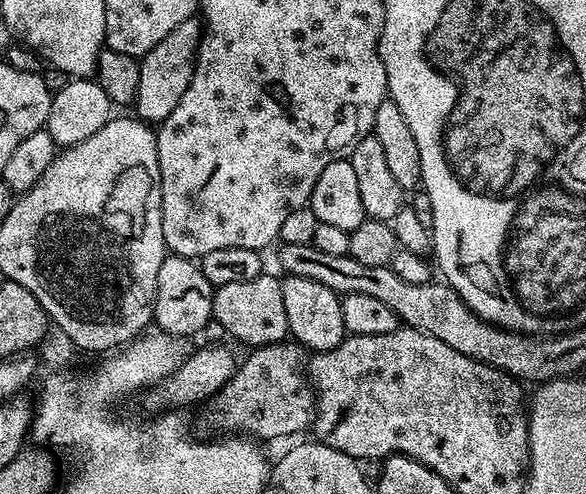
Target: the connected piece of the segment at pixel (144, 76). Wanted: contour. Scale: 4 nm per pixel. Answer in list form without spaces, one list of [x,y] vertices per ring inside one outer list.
[[[198,17],[185,20],[144,56],[138,59],[140,80],[137,82],[133,101],[134,113],[148,124],[162,124],[181,104],[181,96],[185,96],[185,88],[189,88],[189,80],[195,71],[195,56],[199,53],[201,22]]]

